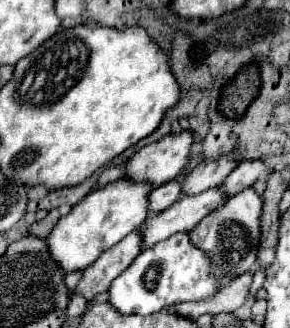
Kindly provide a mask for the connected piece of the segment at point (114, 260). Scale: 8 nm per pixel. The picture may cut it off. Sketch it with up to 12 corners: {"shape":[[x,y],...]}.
{"shape":[[141,231],[129,233],[83,271],[77,289],[87,299],[111,281],[143,249]]}

